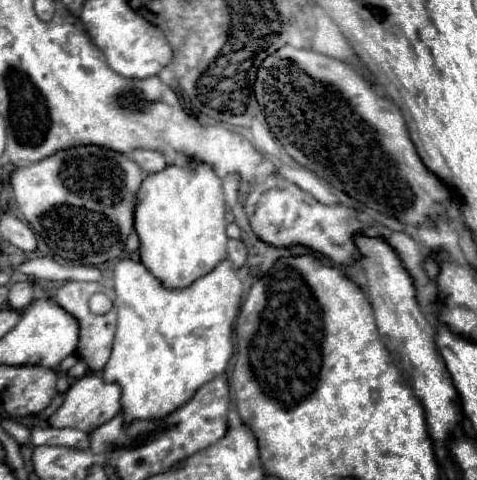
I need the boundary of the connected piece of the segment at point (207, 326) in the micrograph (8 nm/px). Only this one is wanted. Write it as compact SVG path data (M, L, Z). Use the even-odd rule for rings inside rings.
M125 257L115 263L115 293L117 337L103 381L121 387L125 427L135 419L167 417L183 407L201 385L225 371L233 355L233 321L243 293L229 261L219 263L187 289L165 289L141 261Z

